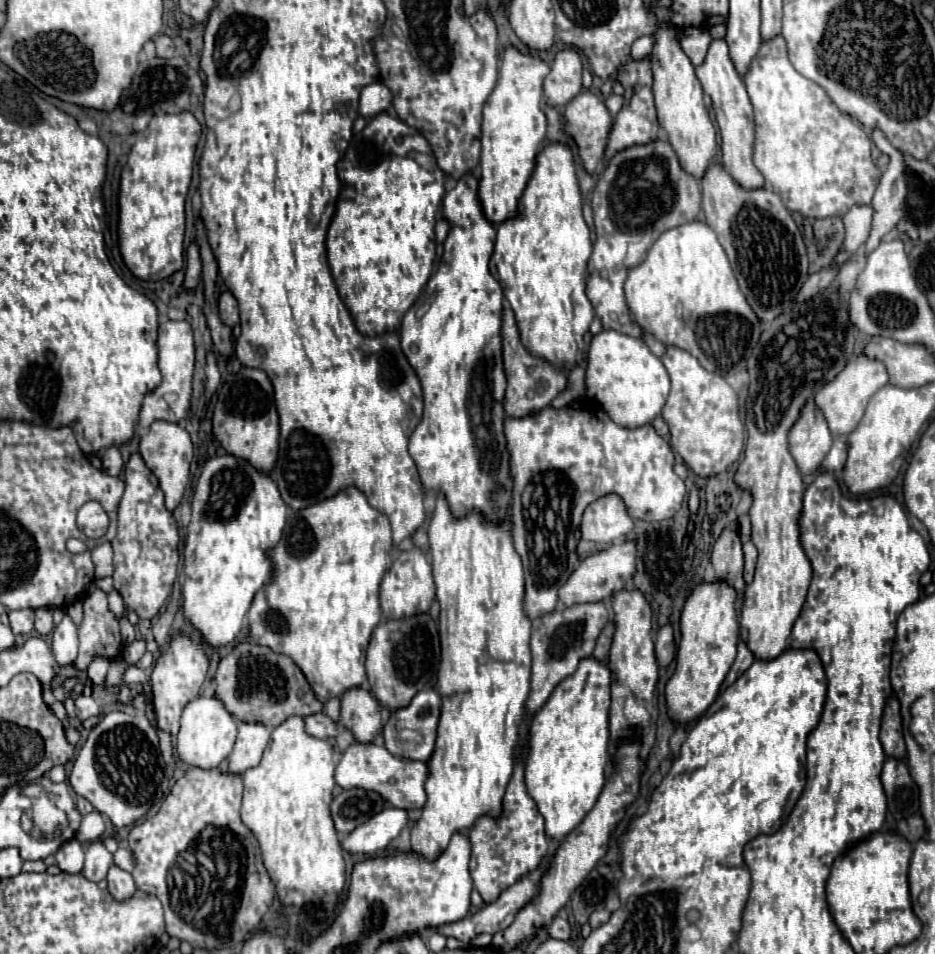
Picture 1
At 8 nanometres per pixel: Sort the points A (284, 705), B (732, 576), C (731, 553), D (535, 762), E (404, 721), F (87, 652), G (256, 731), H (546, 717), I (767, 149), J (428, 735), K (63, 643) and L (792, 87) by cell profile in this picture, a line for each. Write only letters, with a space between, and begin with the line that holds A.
A
B C
D H
E J
F
G
I L
K

